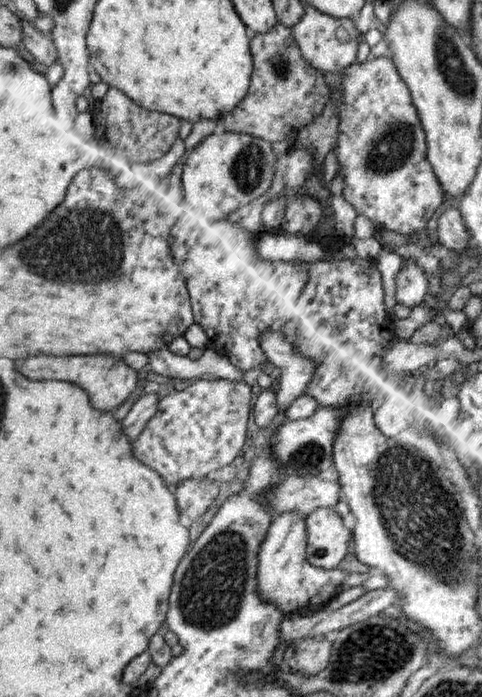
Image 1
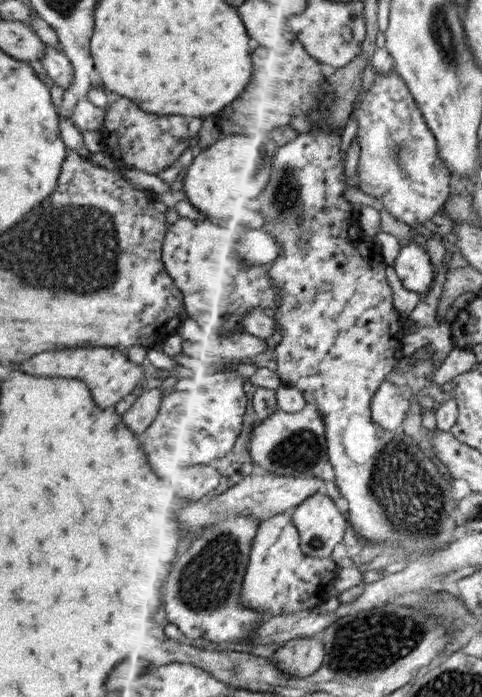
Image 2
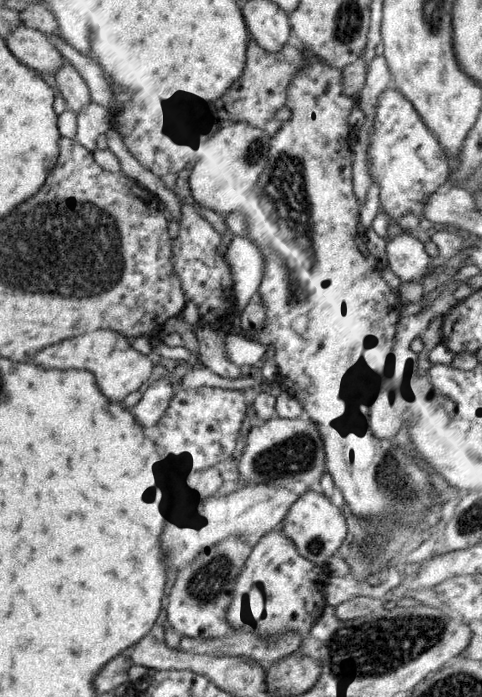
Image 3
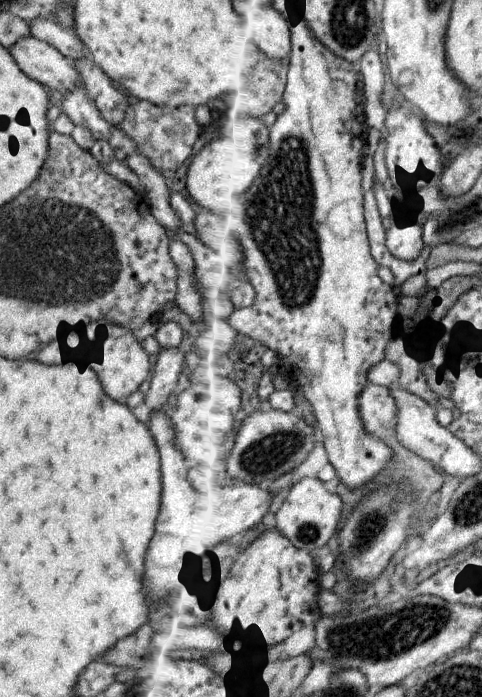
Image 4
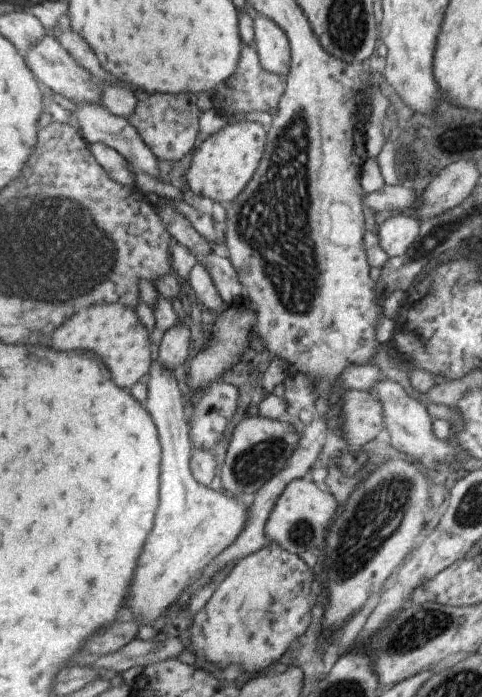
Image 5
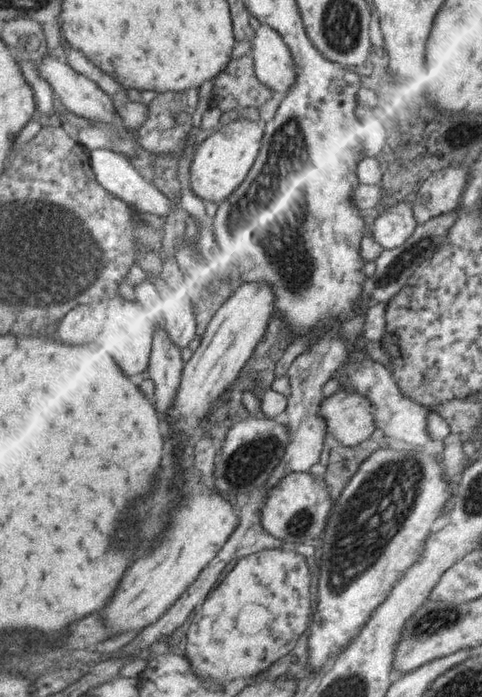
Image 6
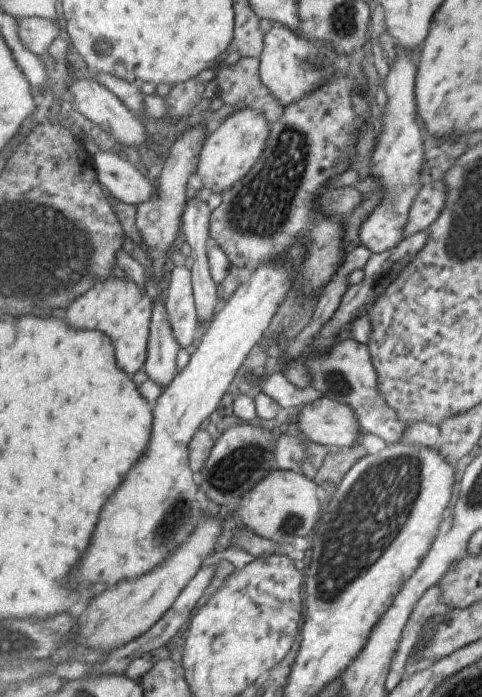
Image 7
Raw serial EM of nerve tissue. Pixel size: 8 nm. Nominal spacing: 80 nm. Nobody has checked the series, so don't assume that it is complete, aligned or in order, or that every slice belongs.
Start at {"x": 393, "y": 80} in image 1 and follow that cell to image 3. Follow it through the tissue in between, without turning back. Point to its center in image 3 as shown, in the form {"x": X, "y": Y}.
{"x": 408, "y": 161}

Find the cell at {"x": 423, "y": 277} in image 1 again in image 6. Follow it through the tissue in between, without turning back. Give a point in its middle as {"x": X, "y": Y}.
{"x": 394, "y": 228}

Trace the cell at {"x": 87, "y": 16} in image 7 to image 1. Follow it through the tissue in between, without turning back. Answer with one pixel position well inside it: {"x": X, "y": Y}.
{"x": 174, "y": 43}

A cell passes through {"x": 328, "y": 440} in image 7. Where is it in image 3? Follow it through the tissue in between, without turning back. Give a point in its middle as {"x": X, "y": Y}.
{"x": 389, "y": 415}

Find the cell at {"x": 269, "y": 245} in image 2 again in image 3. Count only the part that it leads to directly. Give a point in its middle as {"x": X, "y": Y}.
{"x": 247, "y": 263}

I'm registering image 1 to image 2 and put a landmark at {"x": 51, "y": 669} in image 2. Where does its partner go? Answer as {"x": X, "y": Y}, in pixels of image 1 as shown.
{"x": 55, "y": 668}

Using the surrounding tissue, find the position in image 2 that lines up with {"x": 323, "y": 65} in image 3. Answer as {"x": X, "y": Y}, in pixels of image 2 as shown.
{"x": 326, "y": 64}

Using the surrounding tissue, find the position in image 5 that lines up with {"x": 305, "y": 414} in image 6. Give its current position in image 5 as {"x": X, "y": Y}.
{"x": 301, "y": 418}

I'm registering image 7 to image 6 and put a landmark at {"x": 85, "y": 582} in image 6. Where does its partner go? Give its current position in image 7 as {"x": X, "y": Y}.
{"x": 81, "y": 586}

